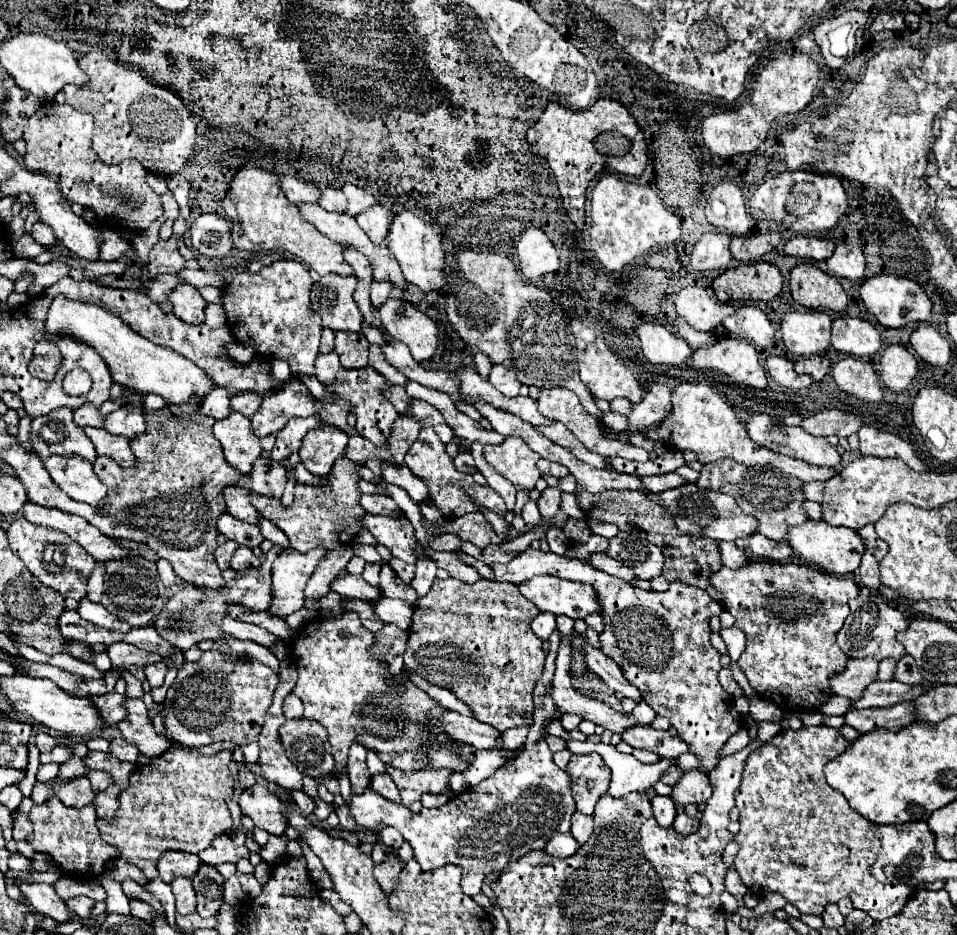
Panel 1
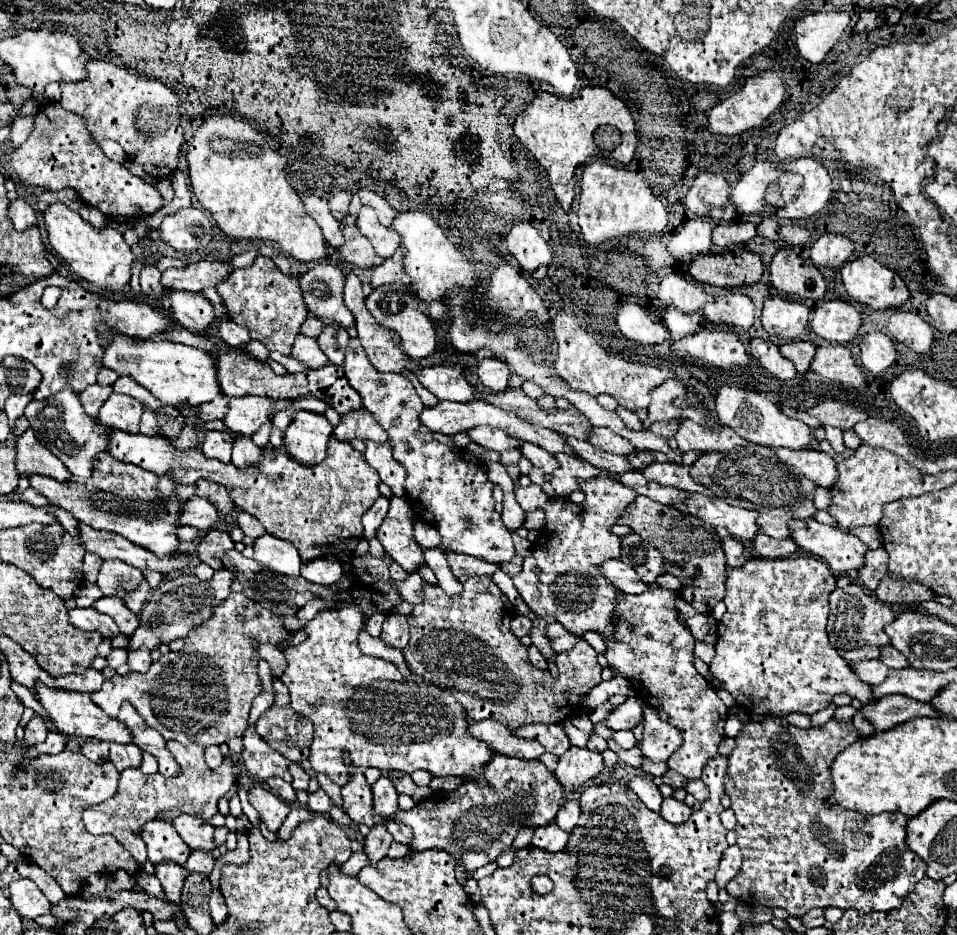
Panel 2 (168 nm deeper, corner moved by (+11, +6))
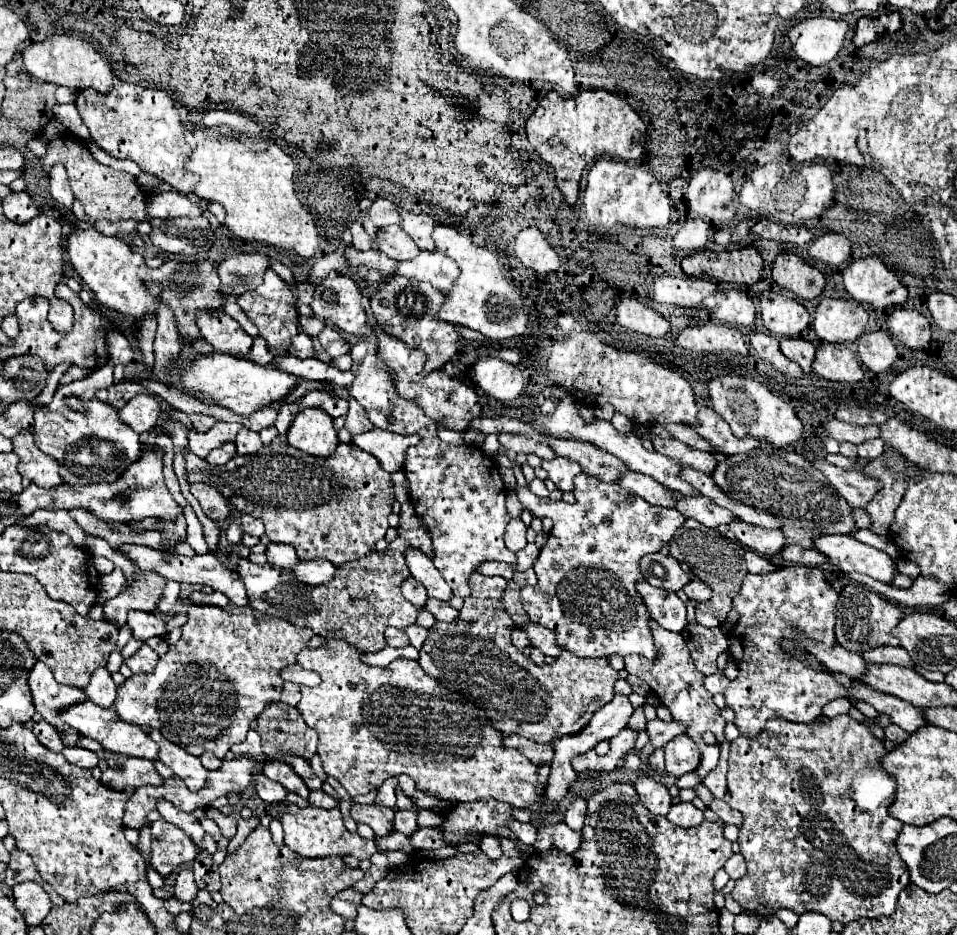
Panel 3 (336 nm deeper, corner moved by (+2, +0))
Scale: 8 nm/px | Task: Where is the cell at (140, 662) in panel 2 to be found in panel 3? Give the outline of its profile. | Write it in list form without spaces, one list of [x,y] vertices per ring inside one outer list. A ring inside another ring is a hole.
[[[143,644],[131,658],[125,660],[125,664],[131,668],[133,674],[141,674],[141,672],[151,672],[159,662],[157,652],[153,652],[147,644]]]

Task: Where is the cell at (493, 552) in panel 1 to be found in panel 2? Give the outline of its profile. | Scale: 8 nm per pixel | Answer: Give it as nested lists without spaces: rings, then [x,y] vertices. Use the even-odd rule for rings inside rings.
[[[358,338],[350,340],[346,348],[344,372],[350,386],[362,396],[364,408],[370,410],[378,422],[380,416],[384,416],[382,426],[390,436],[394,458],[408,472],[406,492],[408,492],[410,508],[420,520],[432,524],[442,536],[442,544],[438,548],[424,550],[426,564],[434,570],[440,588],[446,594],[462,592],[462,584],[452,576],[448,568],[444,550],[472,554],[480,560],[488,560],[496,564],[512,560],[514,558],[512,536],[506,530],[500,514],[494,510],[494,498],[492,498],[494,484],[488,480],[484,464],[468,452],[462,452],[462,456],[454,454],[448,446],[434,440],[432,432],[428,432],[428,428],[424,428],[418,420],[418,414],[424,404],[416,394],[412,382],[400,374],[376,372]],[[468,518],[470,524],[466,522]]]

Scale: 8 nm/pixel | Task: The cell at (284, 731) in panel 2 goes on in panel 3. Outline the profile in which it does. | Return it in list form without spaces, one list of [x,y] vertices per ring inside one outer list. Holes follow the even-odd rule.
[[[271,702],[263,714],[257,716],[257,732],[267,758],[275,758],[277,754],[295,754],[311,760],[317,750],[317,734],[313,728],[305,724],[293,706],[283,702]]]

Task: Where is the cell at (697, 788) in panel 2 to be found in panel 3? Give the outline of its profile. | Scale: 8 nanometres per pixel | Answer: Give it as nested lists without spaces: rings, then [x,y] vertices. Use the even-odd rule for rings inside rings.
[[[713,800],[711,810],[713,810],[725,824],[735,824],[735,826],[741,826],[741,824],[743,824],[741,812],[733,810],[725,800]]]

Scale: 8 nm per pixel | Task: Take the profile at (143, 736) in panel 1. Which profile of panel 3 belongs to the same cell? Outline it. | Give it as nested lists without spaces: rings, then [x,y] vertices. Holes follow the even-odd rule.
[[[151,730],[149,736],[161,746],[161,754],[159,754],[159,760],[169,766],[175,776],[179,776],[181,780],[185,780],[187,788],[189,790],[201,790],[205,784],[207,784],[207,770],[201,766],[201,760],[193,754],[189,754],[187,750],[181,750],[179,746],[173,746],[169,744],[161,732],[157,730]]]

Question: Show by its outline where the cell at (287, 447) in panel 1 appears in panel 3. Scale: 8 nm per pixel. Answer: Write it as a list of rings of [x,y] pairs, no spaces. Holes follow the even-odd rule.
[[[313,390],[313,392],[305,394],[305,398],[299,400],[297,408],[299,410],[305,410],[305,408],[321,408],[331,418],[337,418],[337,416],[345,416],[347,414],[347,400],[341,398],[341,396],[335,396],[335,394],[327,392],[327,390]]]

